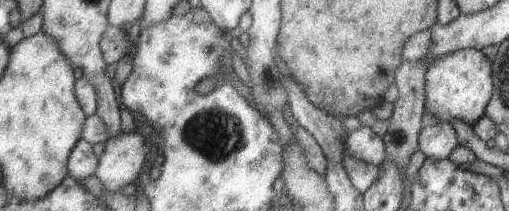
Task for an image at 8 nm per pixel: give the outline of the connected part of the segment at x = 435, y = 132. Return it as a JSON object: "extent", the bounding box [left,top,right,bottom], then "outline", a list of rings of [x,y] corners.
{"extent":[419,121,458,159],"outline":[[[447,121],[423,128],[419,135],[419,151],[427,158],[448,159],[458,145],[457,133]]]}

